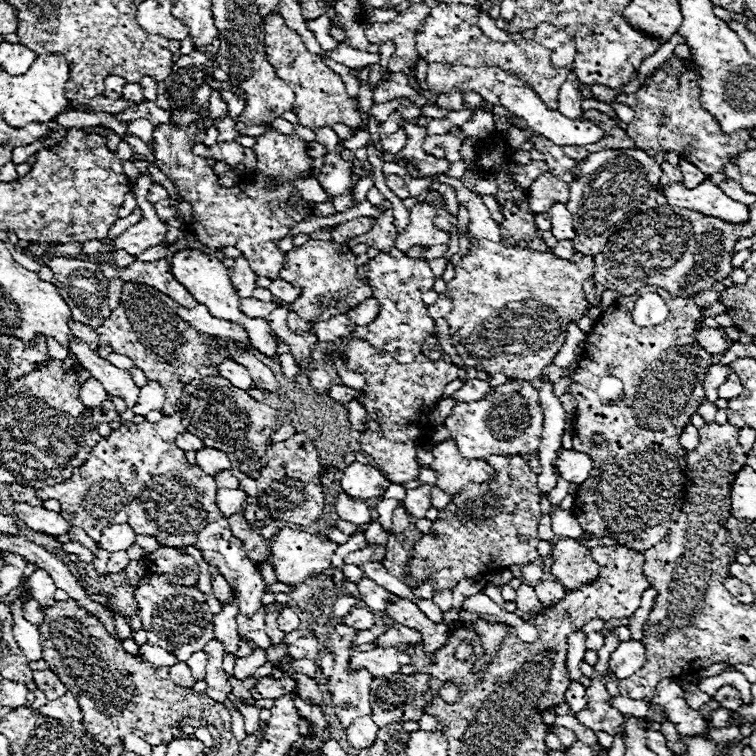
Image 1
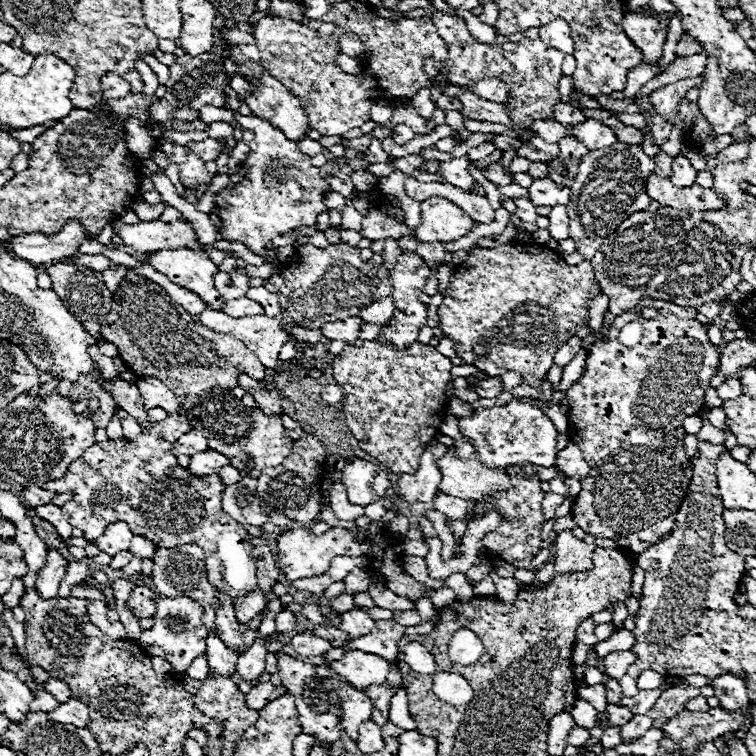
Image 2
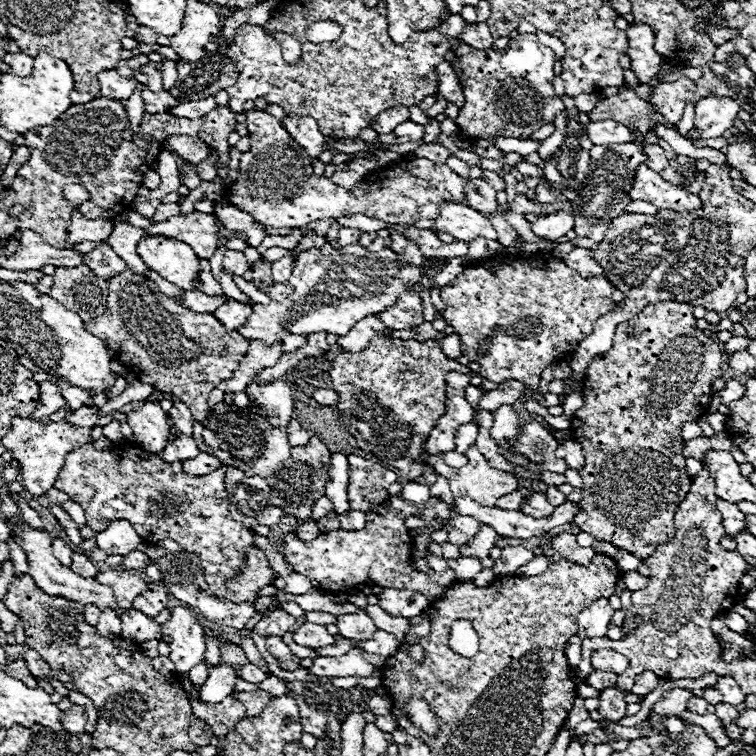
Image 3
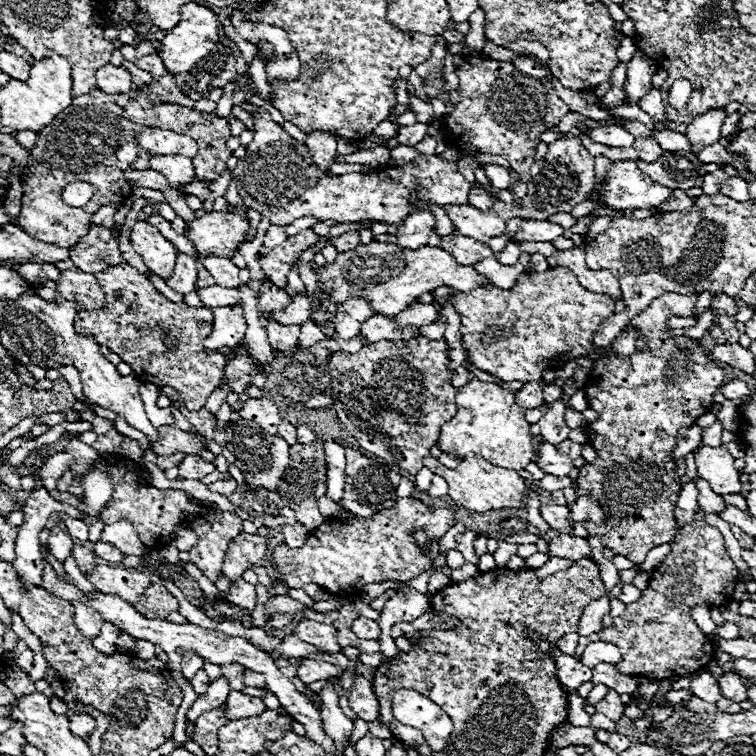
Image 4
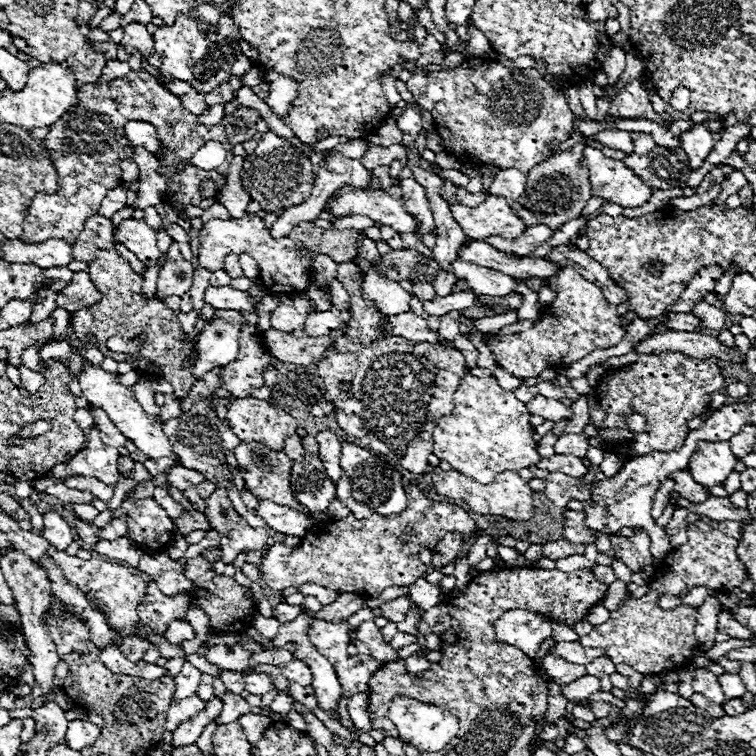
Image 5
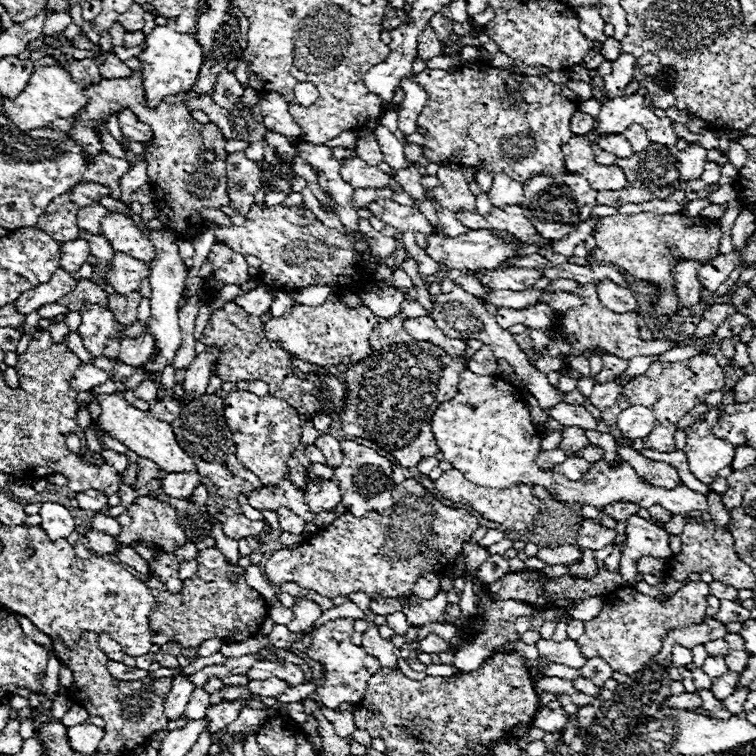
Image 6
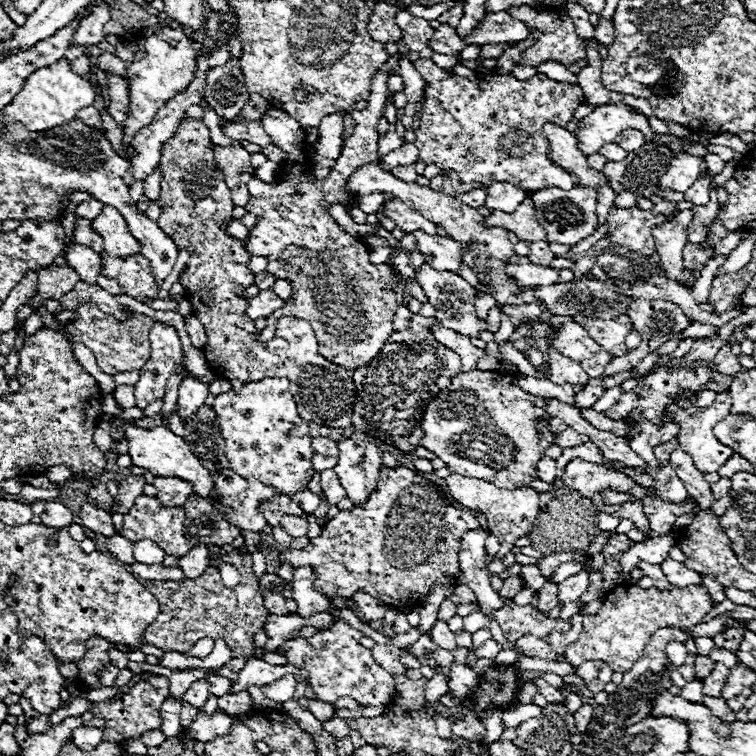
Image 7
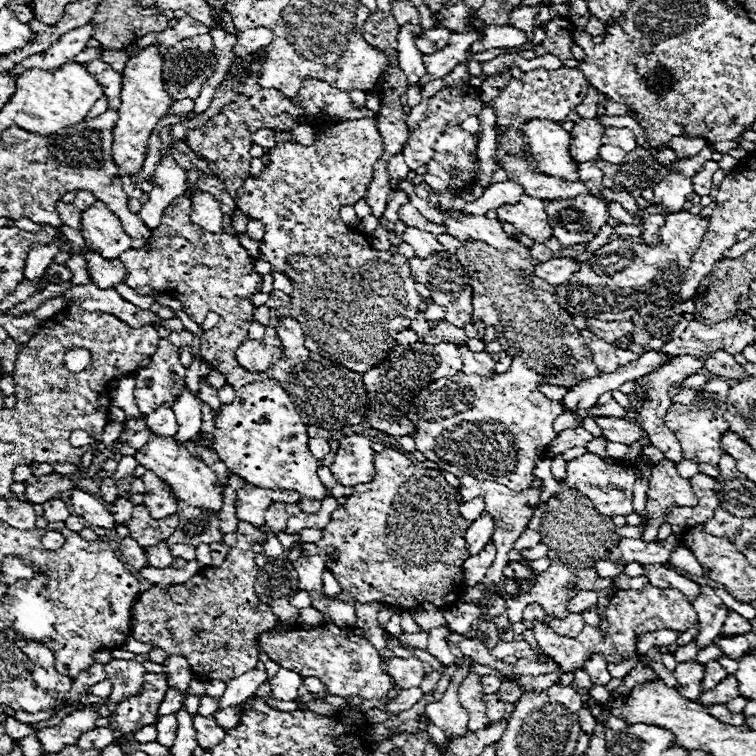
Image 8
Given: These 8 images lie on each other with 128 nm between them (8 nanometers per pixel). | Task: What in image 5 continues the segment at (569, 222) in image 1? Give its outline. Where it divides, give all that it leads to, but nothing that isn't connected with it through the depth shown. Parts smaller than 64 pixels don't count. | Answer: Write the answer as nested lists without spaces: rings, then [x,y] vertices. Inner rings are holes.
[[[536,224],[536,226],[528,226],[528,230],[524,234],[520,234],[518,238],[510,240],[510,238],[500,238],[500,236],[490,236],[490,238],[486,238],[486,242],[500,252],[514,252],[514,254],[526,256],[534,248],[538,248],[540,244],[550,240],[552,234],[554,234],[554,230],[550,230],[548,226]]]

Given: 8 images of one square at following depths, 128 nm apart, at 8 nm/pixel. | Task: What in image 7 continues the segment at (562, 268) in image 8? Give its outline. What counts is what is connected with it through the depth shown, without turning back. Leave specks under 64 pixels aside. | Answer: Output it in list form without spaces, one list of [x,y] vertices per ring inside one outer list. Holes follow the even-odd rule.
[[[510,264],[506,276],[516,282],[516,286],[548,286],[558,282],[558,270],[540,264]]]

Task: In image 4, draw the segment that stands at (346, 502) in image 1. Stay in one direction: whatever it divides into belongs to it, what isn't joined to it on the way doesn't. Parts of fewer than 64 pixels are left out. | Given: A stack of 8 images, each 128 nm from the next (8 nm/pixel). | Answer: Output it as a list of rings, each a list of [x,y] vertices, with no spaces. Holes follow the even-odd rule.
[[[324,442],[326,464],[328,464],[328,492],[326,496],[334,502],[342,502],[344,494],[344,470],[346,470],[346,452],[344,446],[336,442]]]

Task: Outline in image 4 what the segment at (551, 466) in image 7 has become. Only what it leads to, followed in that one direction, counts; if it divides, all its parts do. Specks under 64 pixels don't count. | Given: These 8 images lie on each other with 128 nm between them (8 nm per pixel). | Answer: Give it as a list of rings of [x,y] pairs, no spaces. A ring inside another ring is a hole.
[[[562,394],[554,404],[550,404],[548,412],[538,420],[542,438],[554,446],[558,442],[564,442],[570,436],[570,428],[566,426],[566,420],[564,420],[564,410],[566,410],[564,398],[566,396]]]

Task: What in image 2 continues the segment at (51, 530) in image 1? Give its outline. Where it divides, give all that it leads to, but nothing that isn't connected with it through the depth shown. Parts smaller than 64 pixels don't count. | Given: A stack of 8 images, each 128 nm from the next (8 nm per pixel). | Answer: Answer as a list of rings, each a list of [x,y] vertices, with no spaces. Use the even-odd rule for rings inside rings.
[[[52,504],[36,506],[36,508],[32,508],[32,516],[50,522],[50,524],[56,528],[56,532],[62,536],[62,540],[72,538],[72,526],[70,526],[68,520],[62,516],[62,510],[60,510],[58,506],[52,506]]]

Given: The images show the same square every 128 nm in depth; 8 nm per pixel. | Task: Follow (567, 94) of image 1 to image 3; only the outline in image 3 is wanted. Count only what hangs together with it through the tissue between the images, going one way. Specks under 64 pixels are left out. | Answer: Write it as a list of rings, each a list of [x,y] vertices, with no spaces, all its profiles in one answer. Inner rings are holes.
[[[578,108],[562,110],[562,114],[558,114],[558,118],[554,118],[556,130],[554,130],[552,136],[546,138],[548,148],[542,148],[542,144],[538,148],[538,154],[542,158],[540,168],[544,172],[544,180],[540,180],[540,184],[534,190],[538,202],[566,202],[566,200],[574,200],[578,196],[578,190],[582,188],[584,182],[576,182],[576,176],[578,176],[576,172],[578,172],[578,168],[582,168],[580,164],[584,162],[584,158],[590,166],[592,142],[586,136],[586,126],[588,124],[590,124],[590,118],[584,112],[580,112]]]

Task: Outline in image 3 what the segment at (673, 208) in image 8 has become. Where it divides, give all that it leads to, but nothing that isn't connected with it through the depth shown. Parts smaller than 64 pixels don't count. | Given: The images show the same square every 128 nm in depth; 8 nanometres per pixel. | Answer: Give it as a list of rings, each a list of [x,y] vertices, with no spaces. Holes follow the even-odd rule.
[[[706,96],[696,102],[696,118],[694,126],[702,132],[702,138],[718,138],[728,128],[732,128],[734,120],[742,106],[748,104],[748,98],[728,98],[728,96]]]

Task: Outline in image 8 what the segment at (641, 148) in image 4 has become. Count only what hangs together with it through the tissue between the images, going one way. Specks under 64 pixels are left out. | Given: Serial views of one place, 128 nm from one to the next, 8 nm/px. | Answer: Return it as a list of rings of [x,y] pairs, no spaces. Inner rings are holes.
[[[606,128],[606,134],[602,138],[604,144],[614,144],[626,152],[632,152],[636,148],[634,134],[630,128]]]

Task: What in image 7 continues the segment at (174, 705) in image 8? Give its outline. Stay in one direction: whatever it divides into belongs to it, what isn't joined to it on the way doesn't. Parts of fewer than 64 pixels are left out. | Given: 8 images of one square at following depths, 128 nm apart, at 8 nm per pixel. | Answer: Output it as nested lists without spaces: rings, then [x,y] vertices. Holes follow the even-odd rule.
[[[148,664],[144,668],[150,668],[150,672],[156,676],[166,676],[170,680],[170,696],[174,698],[182,698],[192,682],[204,680],[210,676],[210,670],[168,670],[158,664],[156,666]]]

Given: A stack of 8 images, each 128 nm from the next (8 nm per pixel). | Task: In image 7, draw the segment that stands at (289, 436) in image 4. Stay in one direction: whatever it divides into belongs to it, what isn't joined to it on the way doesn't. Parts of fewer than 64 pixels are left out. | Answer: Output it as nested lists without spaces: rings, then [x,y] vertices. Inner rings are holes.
[[[306,488],[306,490],[300,490],[298,494],[292,494],[290,498],[292,498],[294,502],[298,502],[306,514],[314,512],[314,510],[318,508],[318,504],[320,504],[320,498],[318,498],[314,492],[310,492],[308,488]]]

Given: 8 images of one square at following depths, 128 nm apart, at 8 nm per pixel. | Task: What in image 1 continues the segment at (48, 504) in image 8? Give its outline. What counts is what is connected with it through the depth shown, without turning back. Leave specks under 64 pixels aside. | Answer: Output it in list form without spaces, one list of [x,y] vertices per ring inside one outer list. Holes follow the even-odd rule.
[[[36,570],[30,576],[30,594],[44,608],[50,608],[54,604],[54,592],[56,592],[56,584],[46,570]]]

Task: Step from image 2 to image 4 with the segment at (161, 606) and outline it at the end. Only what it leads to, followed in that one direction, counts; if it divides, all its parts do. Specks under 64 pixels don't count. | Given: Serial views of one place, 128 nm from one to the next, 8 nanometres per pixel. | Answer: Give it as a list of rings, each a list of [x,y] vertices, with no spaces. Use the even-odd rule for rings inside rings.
[[[186,652],[186,654],[182,654],[182,676],[186,678],[186,680],[192,680],[194,678],[194,674],[198,672],[198,670],[202,670],[202,666],[204,666],[204,658],[202,656],[198,656],[198,654],[194,654],[194,652]]]

